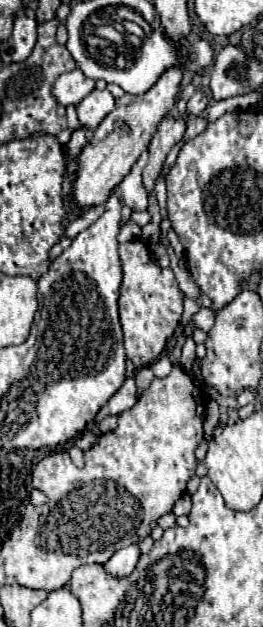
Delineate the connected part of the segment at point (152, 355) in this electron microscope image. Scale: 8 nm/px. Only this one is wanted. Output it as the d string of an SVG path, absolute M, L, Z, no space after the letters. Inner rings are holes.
M141 239L121 243L119 257L123 267L119 317L125 335L125 351L127 351L127 359L131 359L137 369L141 369L155 363L165 351L167 341L173 337L175 329L179 327L185 295L177 285L175 273L171 269L161 269L159 263L151 257L149 247Z

